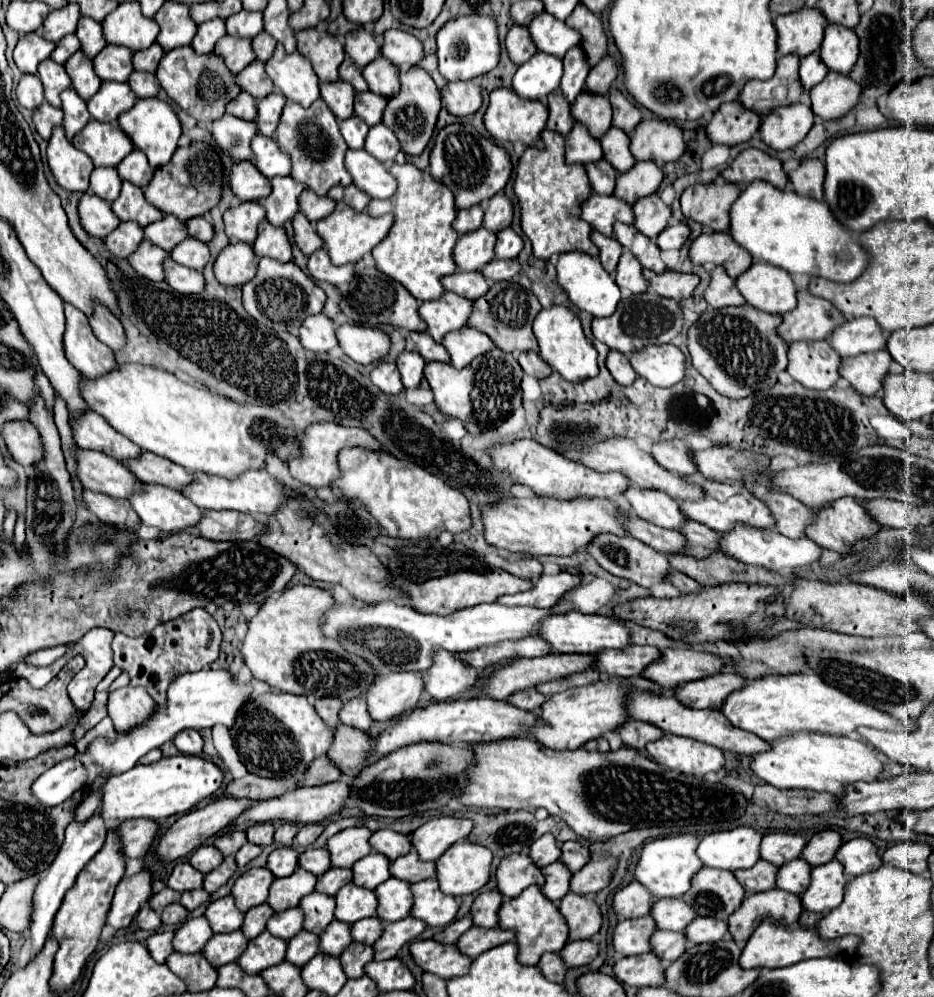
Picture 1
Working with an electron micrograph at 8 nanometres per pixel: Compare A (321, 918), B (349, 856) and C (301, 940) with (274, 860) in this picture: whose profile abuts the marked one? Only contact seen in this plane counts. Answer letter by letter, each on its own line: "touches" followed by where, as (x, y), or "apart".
A: apart
B: apart
C: apart

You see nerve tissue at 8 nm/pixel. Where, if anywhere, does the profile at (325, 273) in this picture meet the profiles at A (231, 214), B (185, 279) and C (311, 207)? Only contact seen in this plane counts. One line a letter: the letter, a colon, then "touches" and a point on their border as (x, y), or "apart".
A: apart
B: apart
C: apart

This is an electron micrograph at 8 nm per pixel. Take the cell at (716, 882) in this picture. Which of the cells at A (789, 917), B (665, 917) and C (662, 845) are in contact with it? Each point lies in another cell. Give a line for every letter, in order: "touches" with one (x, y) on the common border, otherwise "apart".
A: touches (737, 908)
B: touches (689, 905)
C: touches (691, 880)

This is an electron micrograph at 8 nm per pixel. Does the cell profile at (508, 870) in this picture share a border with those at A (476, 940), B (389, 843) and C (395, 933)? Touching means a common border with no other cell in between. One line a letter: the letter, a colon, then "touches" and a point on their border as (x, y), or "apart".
A: apart
B: apart
C: apart

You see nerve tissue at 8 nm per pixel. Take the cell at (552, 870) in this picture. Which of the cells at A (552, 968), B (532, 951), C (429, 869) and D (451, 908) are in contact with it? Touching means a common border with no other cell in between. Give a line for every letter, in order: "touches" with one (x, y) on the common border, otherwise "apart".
A: apart
B: touches (544, 895)
C: apart
D: apart

